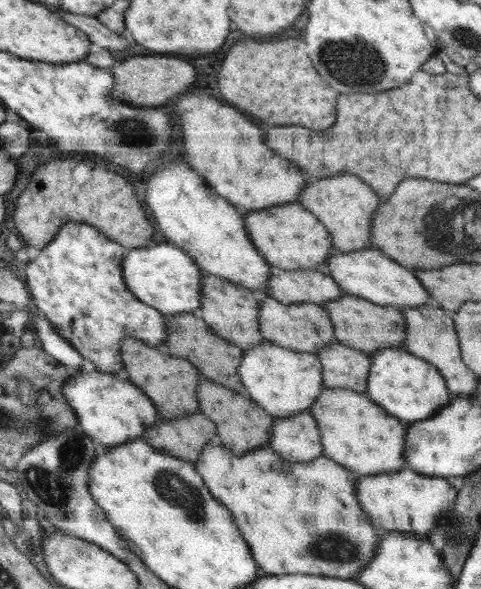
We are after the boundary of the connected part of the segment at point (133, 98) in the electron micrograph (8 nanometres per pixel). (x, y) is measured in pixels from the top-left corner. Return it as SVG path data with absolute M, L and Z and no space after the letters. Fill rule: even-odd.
M134 57L123 61L116 60L110 72L114 74L115 85L112 95L133 106L164 105L170 99L189 92L196 81L196 69L176 57Z

